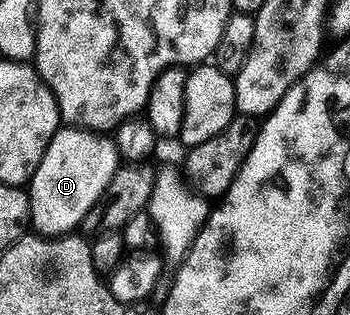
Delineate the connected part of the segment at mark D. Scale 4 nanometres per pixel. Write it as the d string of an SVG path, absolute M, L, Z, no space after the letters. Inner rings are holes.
M63 125L49 141L39 163L34 164L29 186L31 209L29 223L44 237L58 237L76 230L82 219L90 216L91 210L105 193L115 170L121 165L121 156L115 148L115 140L110 134L90 130L82 125Z

